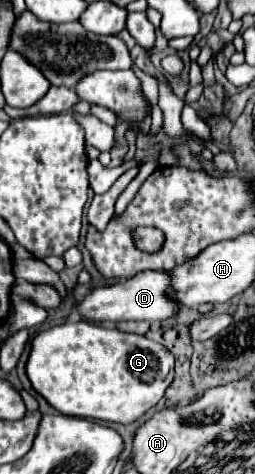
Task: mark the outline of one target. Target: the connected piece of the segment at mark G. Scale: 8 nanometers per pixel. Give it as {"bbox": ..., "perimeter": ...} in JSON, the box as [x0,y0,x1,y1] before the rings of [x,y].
{"bbox":[26,320,174,424],"perimeter":[[[80,320],[64,322],[60,326],[40,332],[32,340],[32,350],[26,362],[26,374],[32,388],[42,398],[46,398],[46,402],[60,414],[130,424],[136,422],[148,408],[158,404],[166,388],[172,384],[174,356],[166,346],[148,340],[146,336],[126,334],[116,328],[106,328]]]}

